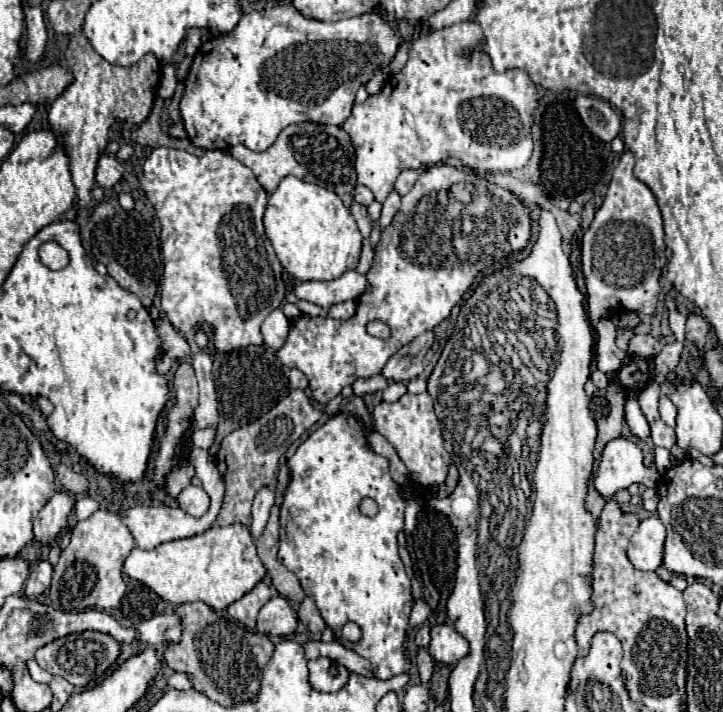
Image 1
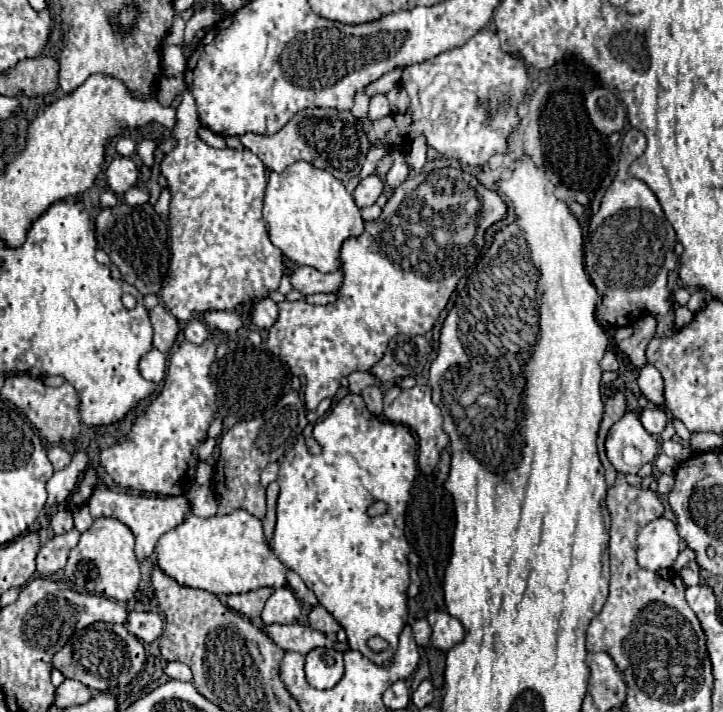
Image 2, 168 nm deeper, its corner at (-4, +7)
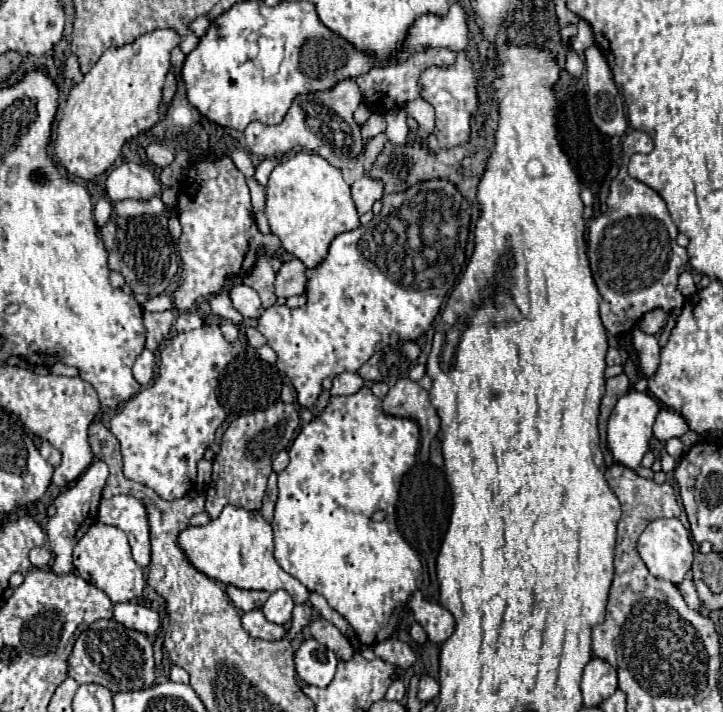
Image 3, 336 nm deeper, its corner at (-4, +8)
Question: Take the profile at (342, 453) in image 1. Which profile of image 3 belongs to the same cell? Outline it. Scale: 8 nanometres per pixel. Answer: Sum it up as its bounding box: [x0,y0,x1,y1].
[272,387,422,645]

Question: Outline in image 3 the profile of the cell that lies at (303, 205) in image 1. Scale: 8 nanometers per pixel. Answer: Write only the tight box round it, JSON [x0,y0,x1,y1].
[266,151,360,269]

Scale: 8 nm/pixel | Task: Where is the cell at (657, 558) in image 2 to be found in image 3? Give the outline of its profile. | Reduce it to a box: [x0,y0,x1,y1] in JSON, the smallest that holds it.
[638,519,694,585]

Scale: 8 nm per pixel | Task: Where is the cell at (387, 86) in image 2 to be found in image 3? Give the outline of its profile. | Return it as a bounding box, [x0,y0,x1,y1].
[244,79,364,169]

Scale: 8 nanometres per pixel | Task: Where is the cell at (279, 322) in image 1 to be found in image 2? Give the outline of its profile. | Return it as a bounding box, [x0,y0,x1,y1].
[250,298,278,328]

